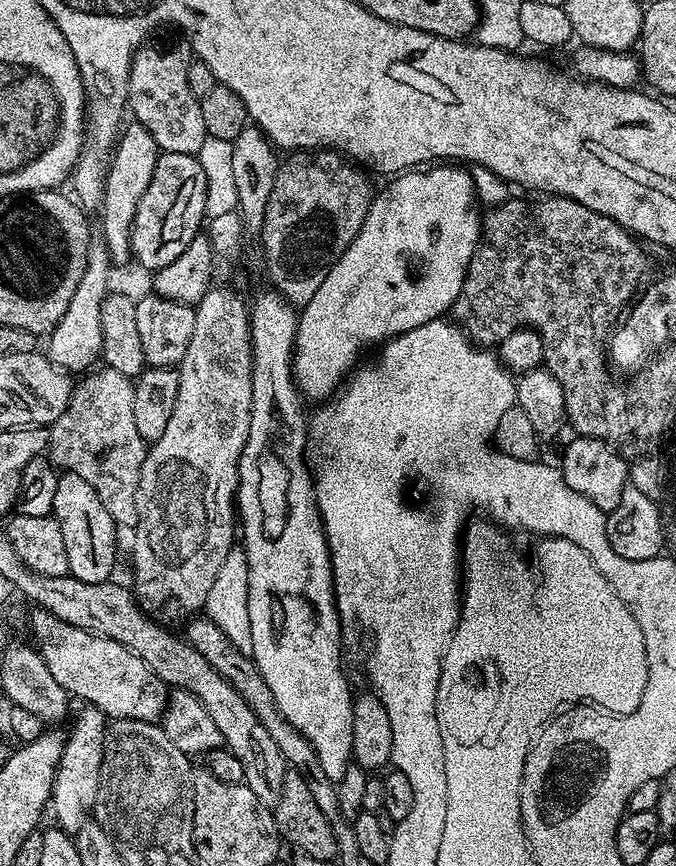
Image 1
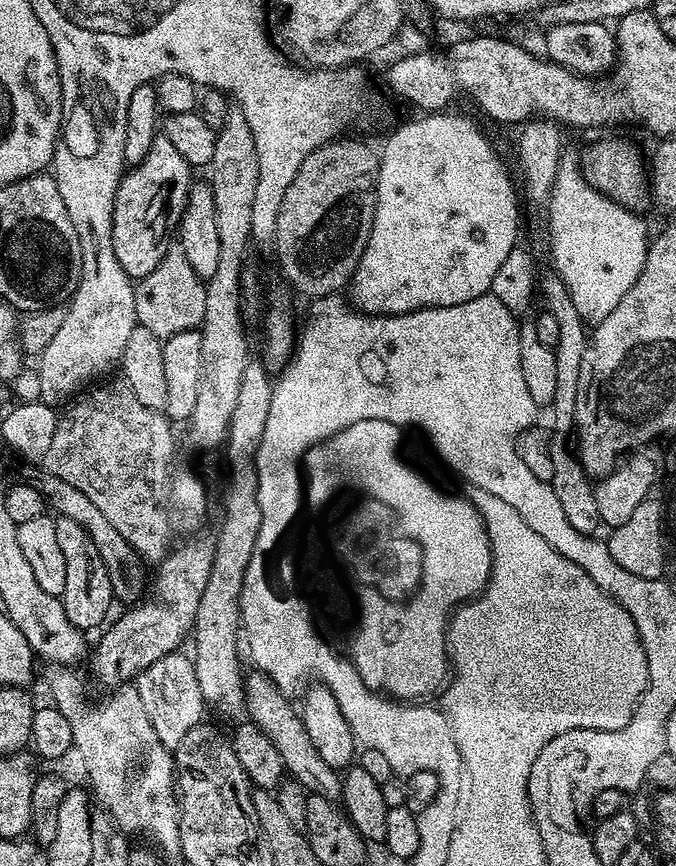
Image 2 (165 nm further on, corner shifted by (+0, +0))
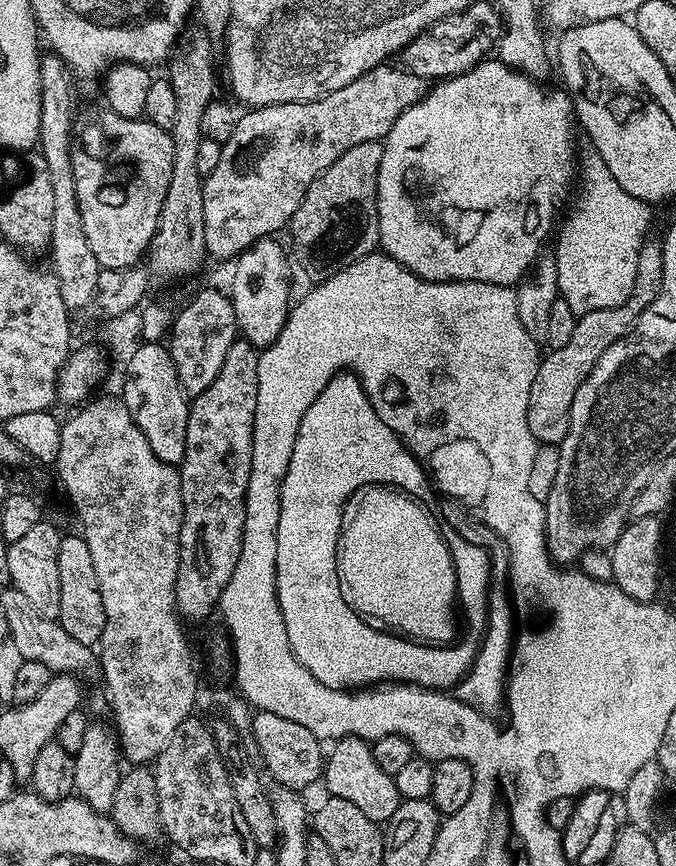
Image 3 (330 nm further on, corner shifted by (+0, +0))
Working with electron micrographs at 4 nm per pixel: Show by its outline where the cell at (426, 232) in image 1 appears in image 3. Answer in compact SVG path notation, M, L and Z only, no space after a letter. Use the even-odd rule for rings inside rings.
M485 58L480 63L475 64L469 72L464 72L460 76L450 76L441 79L439 82L433 83L430 90L425 91L424 96L414 106L410 106L403 114L396 119L394 126L388 131L388 135L384 137L382 143L382 162L378 166L378 186L376 187L376 201L378 202L378 230L380 231L379 247L388 255L392 256L404 268L409 268L414 275L420 277L421 280L433 280L434 282L450 282L451 280L473 280L474 282L490 282L491 284L503 284L516 286L521 283L531 273L538 257L541 255L540 247L544 244L544 239L548 235L553 235L552 219L556 216L556 199L564 196L568 192L568 187L573 187L574 181L578 176L578 148L572 145L572 124L574 128L574 109L572 106L572 98L567 91L547 92L543 83L532 80L522 72L516 72L512 68L508 68L499 58Z

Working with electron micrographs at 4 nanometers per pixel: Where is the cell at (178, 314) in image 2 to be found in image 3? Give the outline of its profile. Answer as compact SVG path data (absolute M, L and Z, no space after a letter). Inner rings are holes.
M196 26L194 28L195 29L192 33L189 31L187 35L185 35L183 39L181 39L179 43L175 45L174 51L166 64L166 69L168 68L168 72L166 72L166 78L170 82L170 86L174 88L175 99L174 126L172 129L170 129L172 141L174 142L174 170L170 174L170 186L166 186L166 198L162 198L162 210L158 214L158 226L156 227L154 238L152 239L152 246L146 253L147 271L150 273L151 279L155 281L155 283L157 280L157 282L160 284L172 284L175 282L175 280L184 280L187 278L187 276L194 275L195 272L199 270L200 263L202 263L203 260L206 260L206 253L204 251L204 227L202 226L202 190L204 189L204 181L200 175L200 171L198 170L198 146L200 145L200 141L202 139L200 134L200 131L202 130L202 110L206 110L206 106L217 95L216 70L212 66L212 47L214 47L213 41L202 27Z

